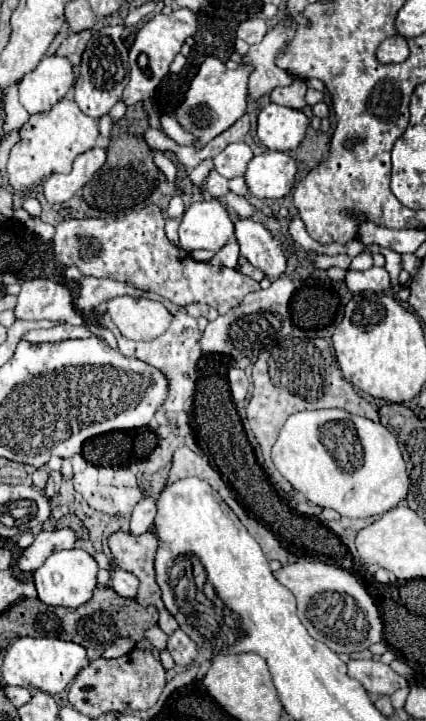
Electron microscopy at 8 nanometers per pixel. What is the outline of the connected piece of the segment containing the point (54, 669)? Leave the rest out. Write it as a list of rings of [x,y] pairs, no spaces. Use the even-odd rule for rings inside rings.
[[[17,638],[3,658],[1,678],[7,686],[21,686],[21,688],[37,688],[51,696],[63,694],[67,686],[75,680],[75,676],[87,666],[87,650],[73,642],[63,642],[55,638]]]

